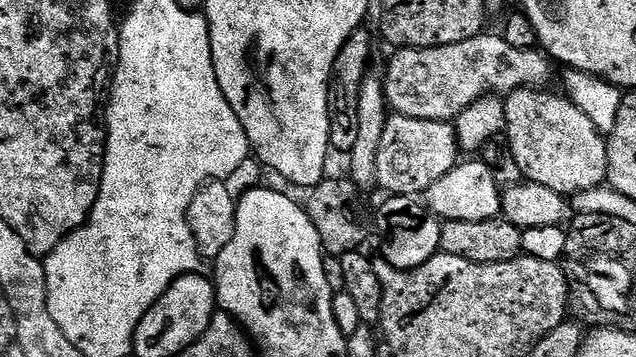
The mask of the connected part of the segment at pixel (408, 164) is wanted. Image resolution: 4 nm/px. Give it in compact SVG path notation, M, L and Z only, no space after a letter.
M390 115L383 130L383 142L377 151L377 179L378 185L386 188L386 193L395 196L416 196L428 193L429 188L439 178L443 178L459 163L459 147L457 145L457 130L452 123L443 120L420 120L406 116Z

